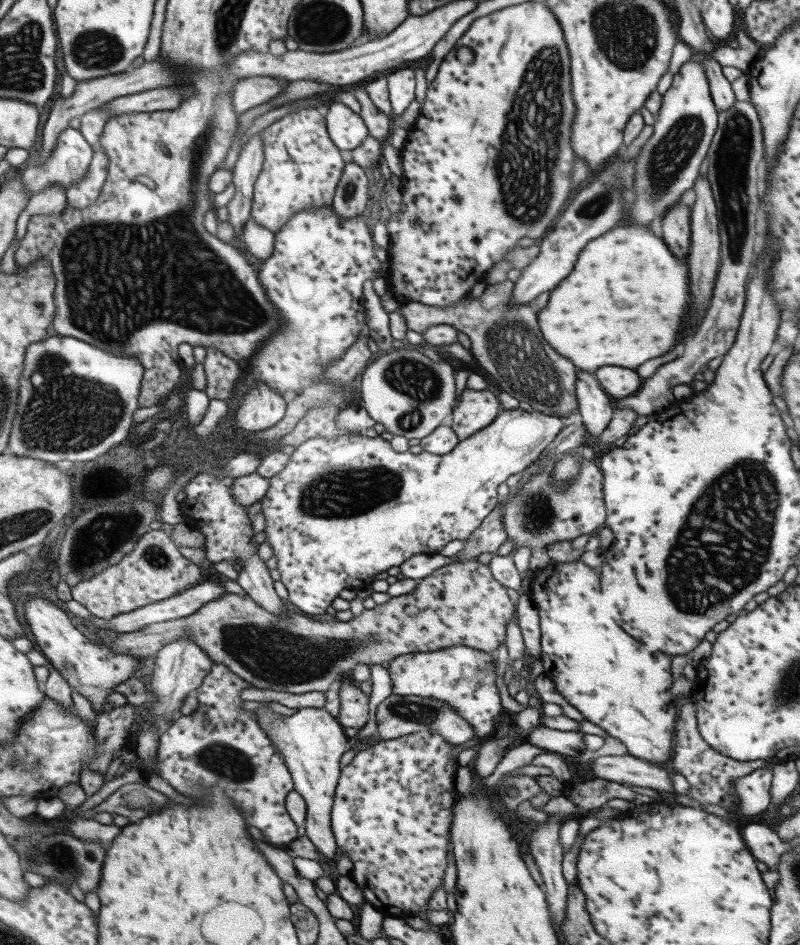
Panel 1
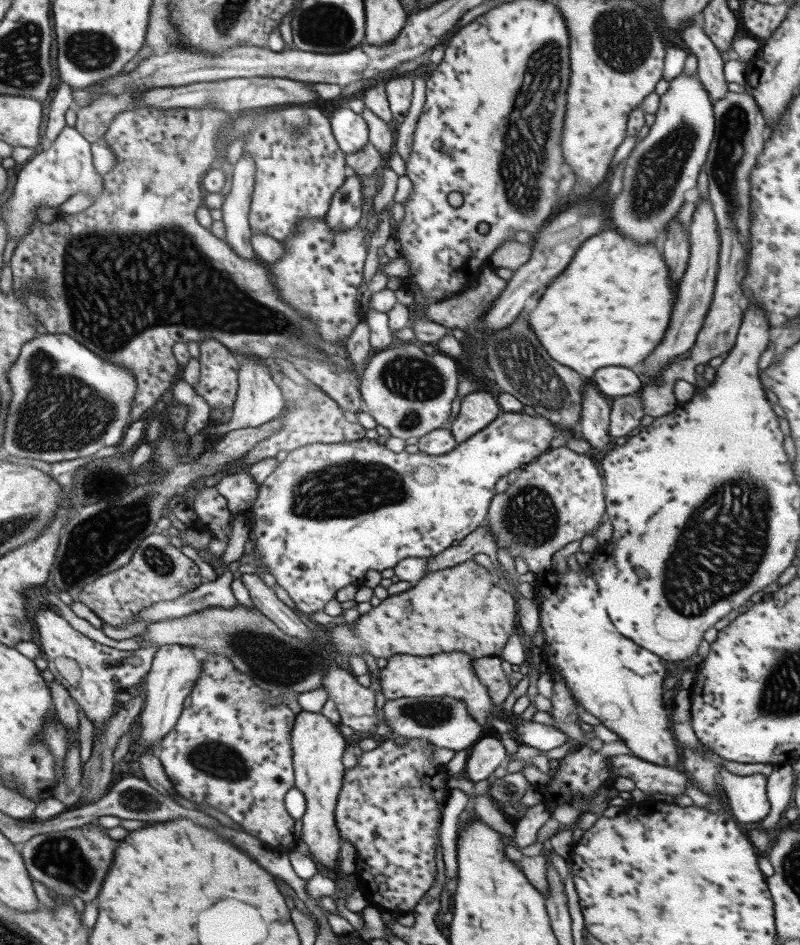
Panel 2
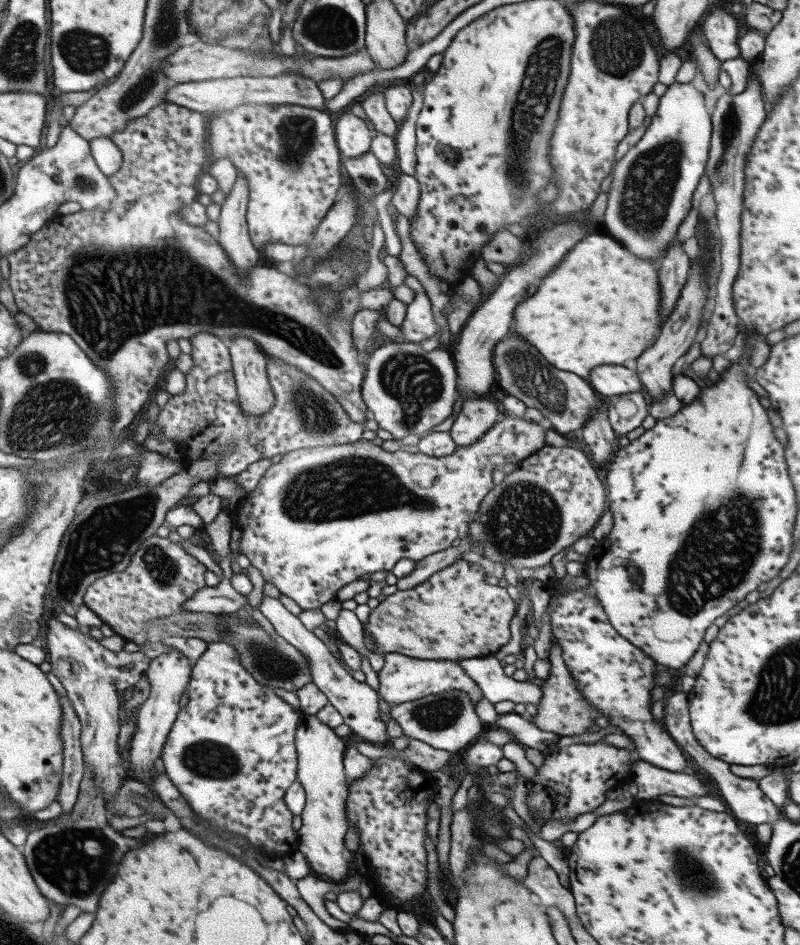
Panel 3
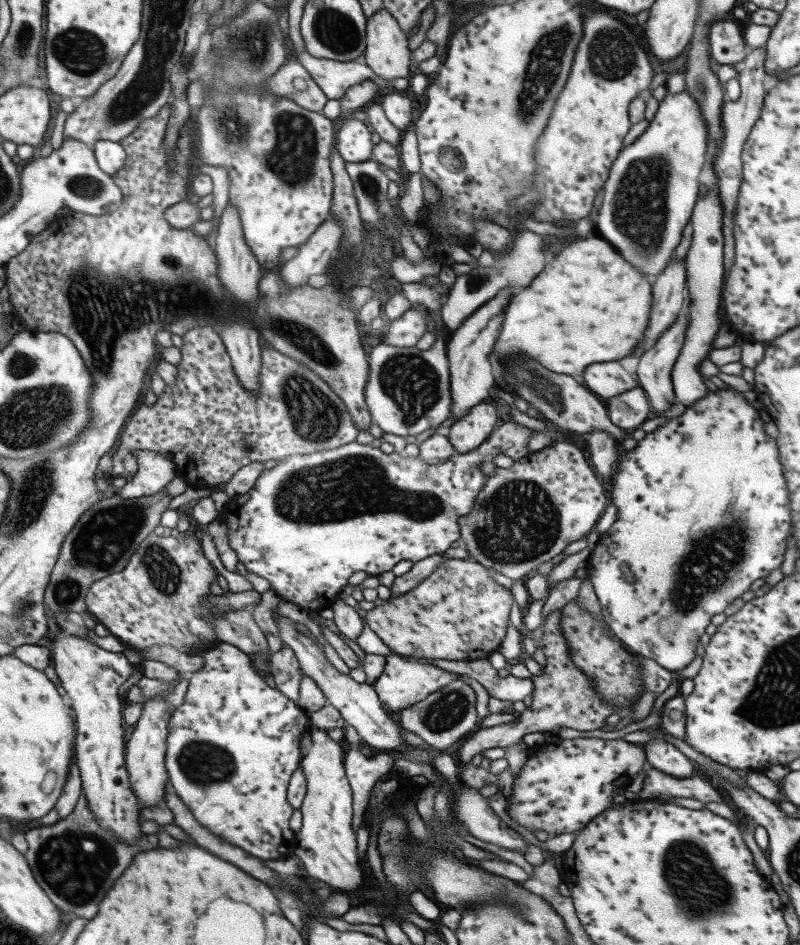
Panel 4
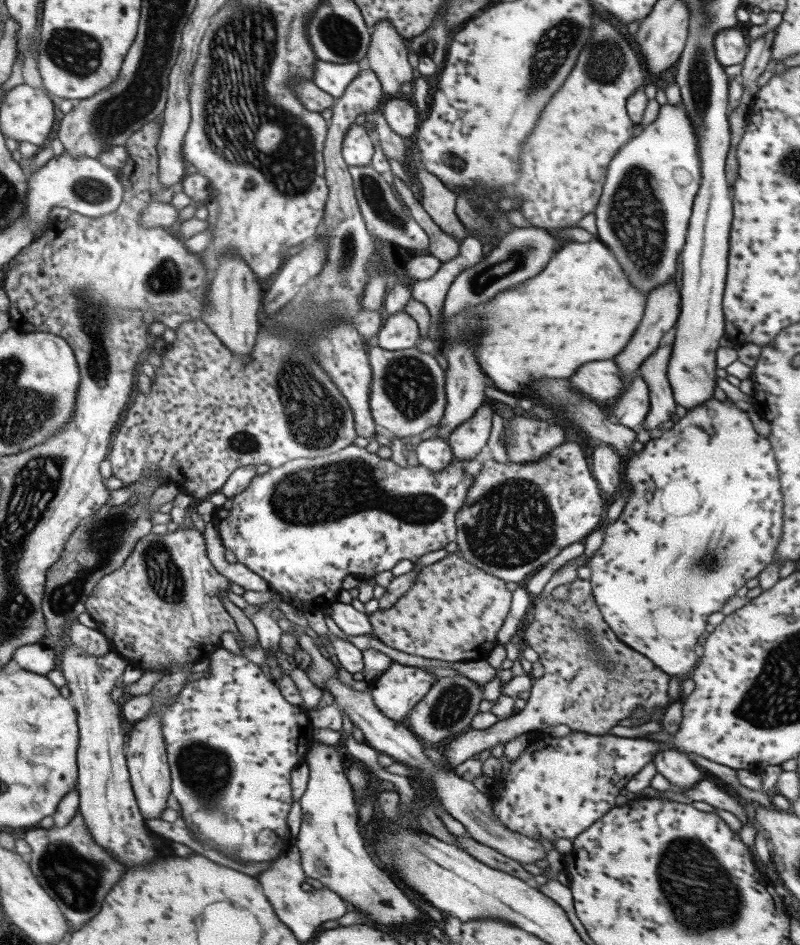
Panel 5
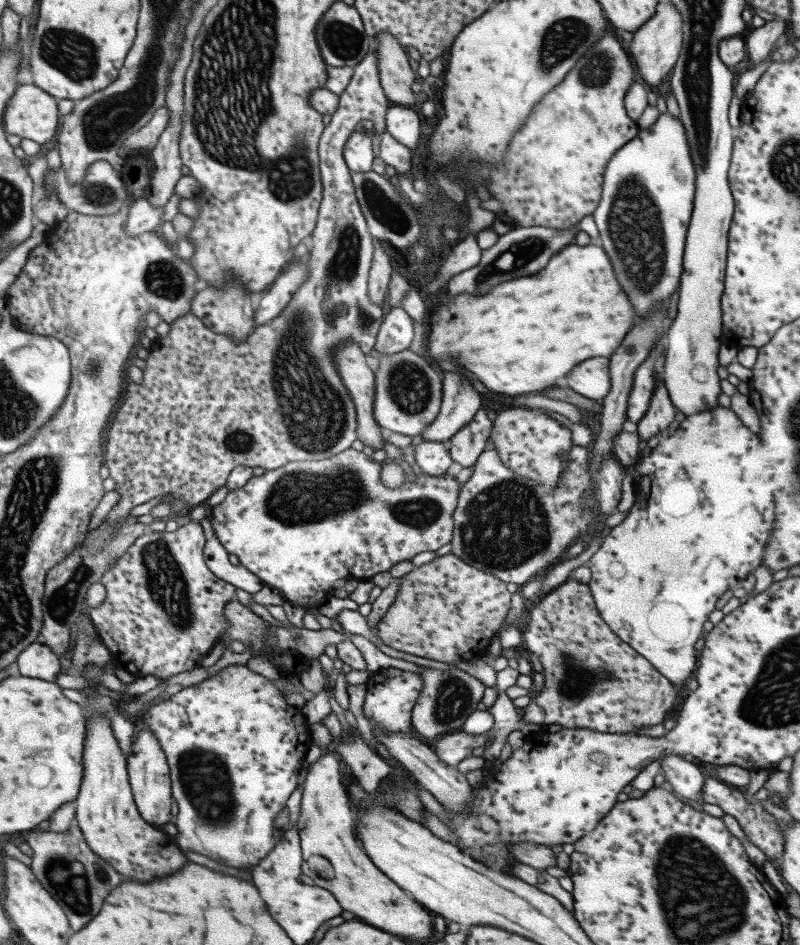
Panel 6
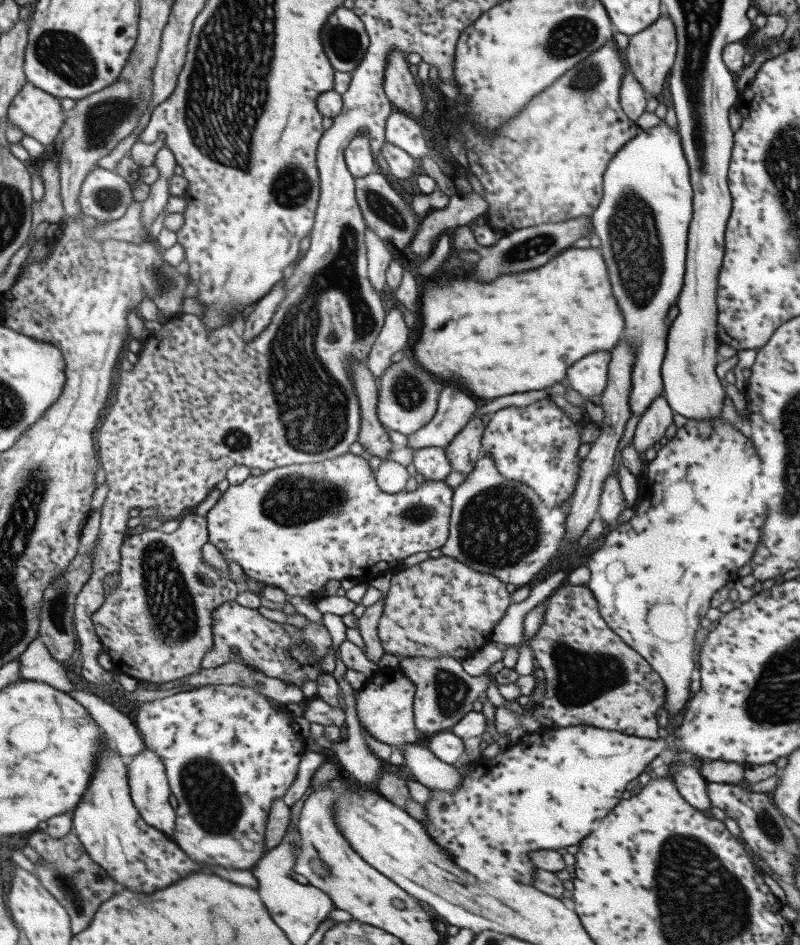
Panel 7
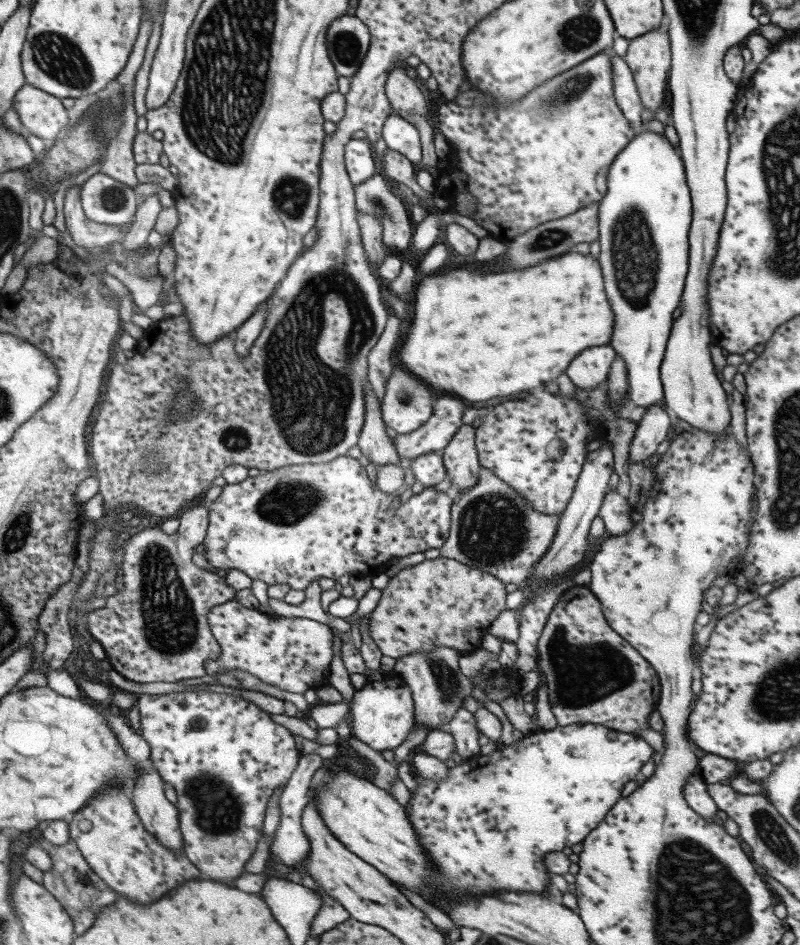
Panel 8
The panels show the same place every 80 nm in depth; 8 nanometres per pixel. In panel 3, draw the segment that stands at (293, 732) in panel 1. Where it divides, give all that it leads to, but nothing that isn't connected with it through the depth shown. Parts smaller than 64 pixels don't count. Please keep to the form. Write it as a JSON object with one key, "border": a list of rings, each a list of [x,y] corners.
{"border":[[[303,715],[303,720],[298,724],[294,732],[294,747],[296,750],[296,781],[304,790],[304,807],[299,818],[301,826],[296,831],[297,850],[309,863],[311,874],[325,878],[335,883],[342,883],[345,879],[352,879],[347,868],[352,860],[349,851],[345,849],[343,840],[347,832],[344,813],[344,800],[347,796],[348,780],[342,765],[345,746],[339,737],[333,733],[334,729],[320,723],[315,715]]]}

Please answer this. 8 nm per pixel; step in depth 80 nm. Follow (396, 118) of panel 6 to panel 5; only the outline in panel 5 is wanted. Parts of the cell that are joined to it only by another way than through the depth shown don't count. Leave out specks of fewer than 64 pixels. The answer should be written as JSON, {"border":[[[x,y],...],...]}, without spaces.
{"border":[[[393,97],[383,104],[380,114],[389,128],[396,132],[406,144],[412,140],[412,136],[415,136],[421,114],[418,110],[413,109],[413,106],[409,106],[409,102]]]}

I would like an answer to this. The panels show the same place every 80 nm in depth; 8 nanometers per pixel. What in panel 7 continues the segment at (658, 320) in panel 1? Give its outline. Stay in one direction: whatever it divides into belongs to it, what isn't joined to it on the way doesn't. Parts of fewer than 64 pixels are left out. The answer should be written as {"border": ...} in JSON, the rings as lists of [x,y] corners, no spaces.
{"border":[[[571,246],[535,270],[499,276],[487,284],[455,278],[439,286],[428,279],[418,300],[421,328],[415,346],[411,347],[415,360],[435,378],[457,386],[461,386],[463,380],[467,388],[473,390],[477,401],[478,398],[491,400],[515,392],[541,390],[559,382],[573,362],[597,350],[611,350],[623,332],[623,316],[611,294],[601,256],[595,248]]]}

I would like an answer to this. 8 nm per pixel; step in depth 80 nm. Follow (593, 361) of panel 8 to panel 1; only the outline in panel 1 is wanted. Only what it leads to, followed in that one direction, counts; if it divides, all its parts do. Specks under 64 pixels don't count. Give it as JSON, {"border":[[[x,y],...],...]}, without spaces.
{"border":[[[601,366],[594,375],[605,394],[620,399],[636,393],[642,384],[642,379],[633,372],[617,366]]]}

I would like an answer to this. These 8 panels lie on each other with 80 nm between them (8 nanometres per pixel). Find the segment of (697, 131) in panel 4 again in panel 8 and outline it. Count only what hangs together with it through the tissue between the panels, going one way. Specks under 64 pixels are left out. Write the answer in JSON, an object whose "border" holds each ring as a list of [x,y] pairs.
{"border":[[[642,130],[615,155],[606,172],[606,191],[598,202],[597,226],[599,266],[603,288],[615,316],[611,348],[625,361],[628,399],[646,408],[663,405],[659,367],[673,322],[671,312],[680,306],[684,278],[688,267],[688,230],[692,218],[690,192],[684,168],[675,148],[664,134]]]}

